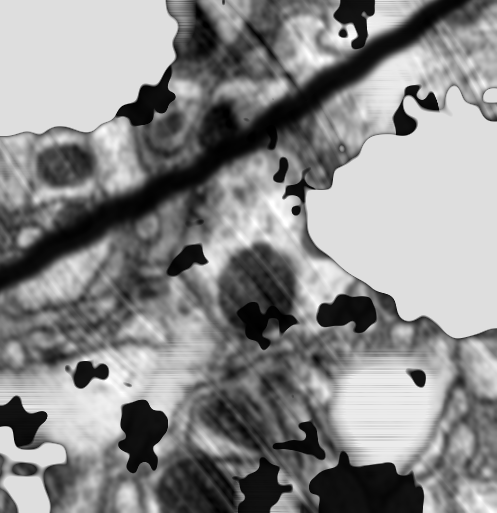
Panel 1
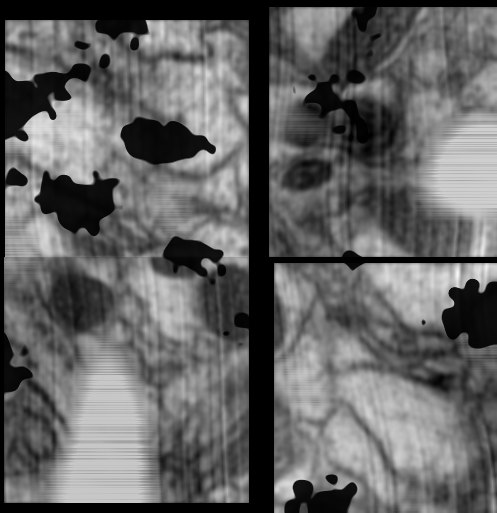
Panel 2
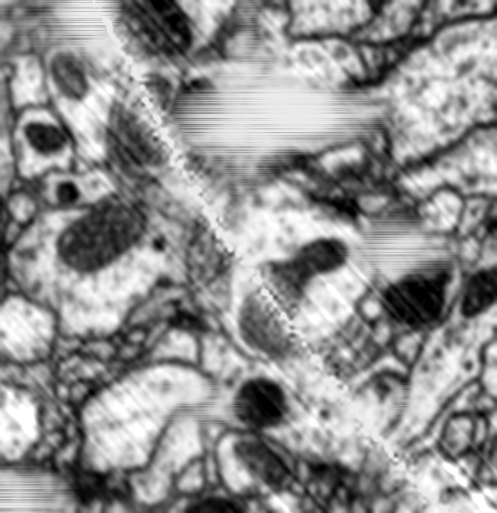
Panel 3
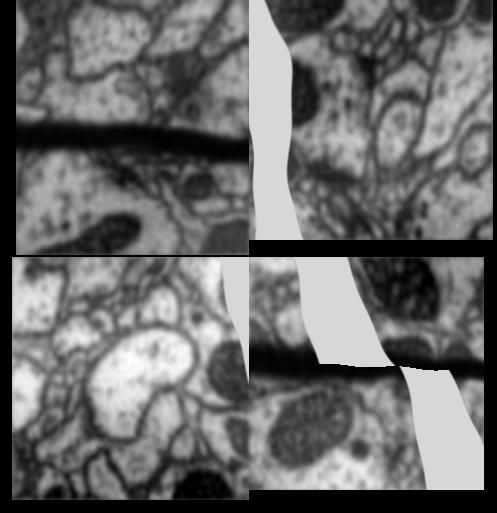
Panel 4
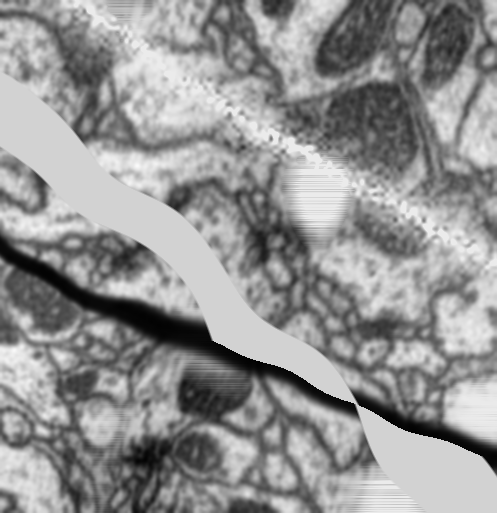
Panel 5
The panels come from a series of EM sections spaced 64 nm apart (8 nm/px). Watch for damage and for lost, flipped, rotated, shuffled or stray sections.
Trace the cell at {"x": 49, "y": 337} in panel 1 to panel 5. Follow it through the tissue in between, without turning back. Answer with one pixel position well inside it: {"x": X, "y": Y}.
{"x": 411, "y": 353}

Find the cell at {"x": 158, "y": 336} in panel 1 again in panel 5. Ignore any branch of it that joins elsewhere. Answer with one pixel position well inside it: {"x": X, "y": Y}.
{"x": 298, "y": 331}

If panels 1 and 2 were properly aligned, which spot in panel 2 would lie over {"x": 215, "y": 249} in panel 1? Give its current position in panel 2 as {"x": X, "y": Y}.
{"x": 283, "y": 280}

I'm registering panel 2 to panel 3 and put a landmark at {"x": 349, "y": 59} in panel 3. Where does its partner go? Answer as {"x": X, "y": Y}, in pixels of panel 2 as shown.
{"x": 144, "y": 83}

